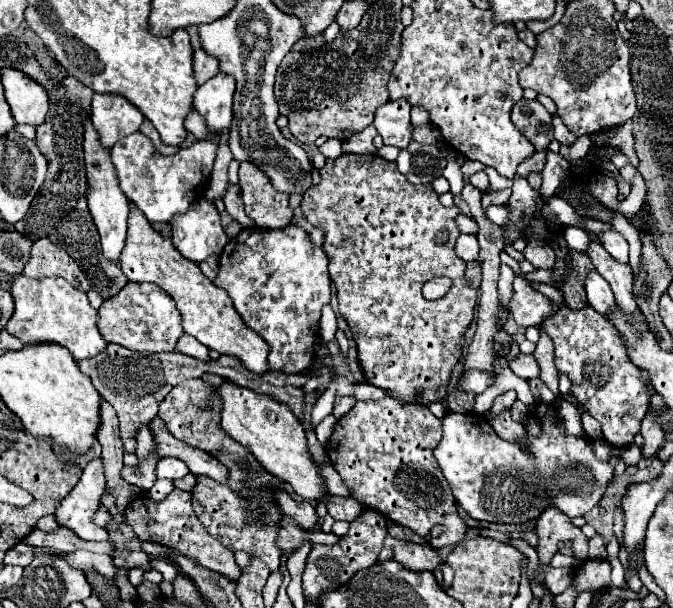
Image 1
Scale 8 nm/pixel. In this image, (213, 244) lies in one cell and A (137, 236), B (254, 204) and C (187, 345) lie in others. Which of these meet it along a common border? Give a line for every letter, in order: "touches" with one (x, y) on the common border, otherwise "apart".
A: touches (180, 252)
B: apart
C: apart

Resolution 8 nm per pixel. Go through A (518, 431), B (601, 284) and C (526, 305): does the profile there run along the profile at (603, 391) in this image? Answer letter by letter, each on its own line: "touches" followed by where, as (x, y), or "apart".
A: apart
B: touches (597, 311)
C: touches (547, 318)

